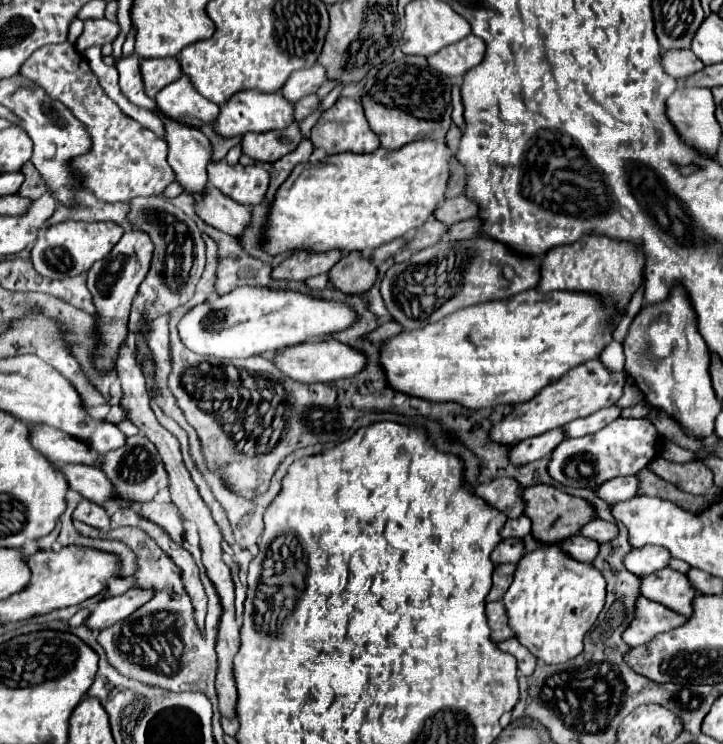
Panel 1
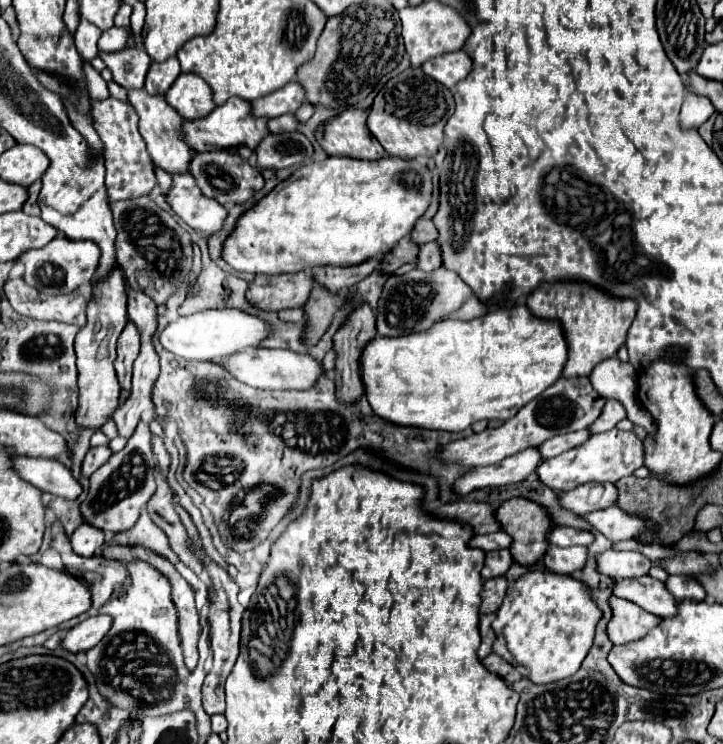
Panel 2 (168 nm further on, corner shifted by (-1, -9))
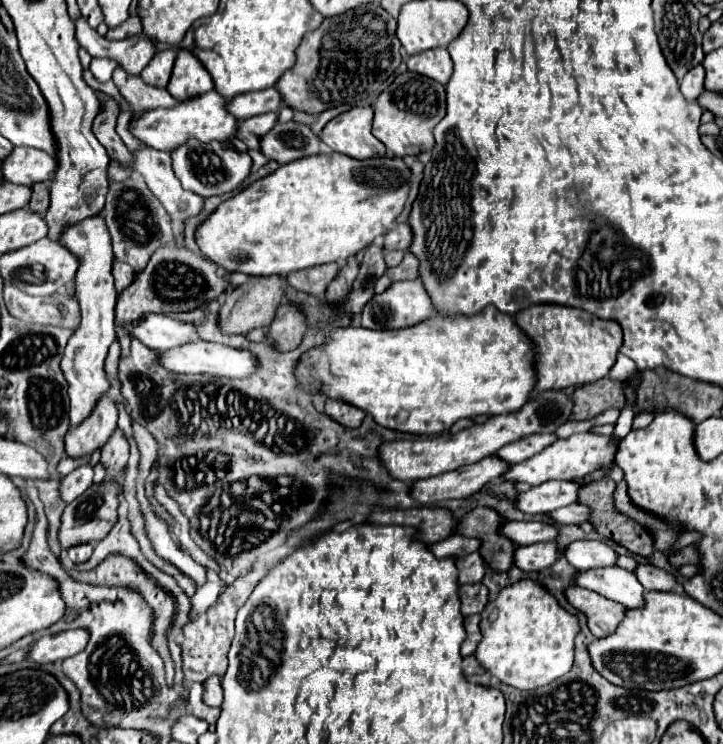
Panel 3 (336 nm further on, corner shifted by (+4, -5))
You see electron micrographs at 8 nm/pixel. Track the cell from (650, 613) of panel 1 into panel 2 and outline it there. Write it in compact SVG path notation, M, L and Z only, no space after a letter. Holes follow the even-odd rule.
M610 597L610 605L612 605L612 619L608 623L608 637L614 645L626 645L638 641L662 623L660 617L640 609L638 605L632 605L632 601Z

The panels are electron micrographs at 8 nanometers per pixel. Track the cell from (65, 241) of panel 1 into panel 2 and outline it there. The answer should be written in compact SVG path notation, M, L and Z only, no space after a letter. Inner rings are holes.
M56 235L48 245L28 251L20 259L26 265L24 279L30 287L48 295L62 295L78 289L82 283L90 283L100 261L100 247L94 241L68 241L66 235Z

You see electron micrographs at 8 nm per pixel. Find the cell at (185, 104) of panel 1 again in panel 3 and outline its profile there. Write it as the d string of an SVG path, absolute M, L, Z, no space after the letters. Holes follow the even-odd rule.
M179 49L167 89L177 101L187 101L187 97L195 97L195 93L211 91L213 79L189 49Z

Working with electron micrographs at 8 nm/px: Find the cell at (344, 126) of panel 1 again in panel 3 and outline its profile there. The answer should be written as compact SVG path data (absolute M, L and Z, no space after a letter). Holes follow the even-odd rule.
M353 107L331 119L325 125L321 139L333 151L349 155L353 159L383 157L385 145L371 133L371 121L371 107Z

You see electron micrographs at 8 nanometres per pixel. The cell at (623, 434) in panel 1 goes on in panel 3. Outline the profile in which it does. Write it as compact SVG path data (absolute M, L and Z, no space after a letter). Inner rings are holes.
M579 433L579 435L571 435L567 439L557 439L547 449L529 457L527 461L511 465L503 473L503 479L513 481L513 483L527 483L527 485L541 485L551 479L561 479L561 481L583 479L585 475L597 471L601 465L613 461L617 445L611 445L609 441L611 441L611 437L603 437L603 435L595 435L595 433Z

